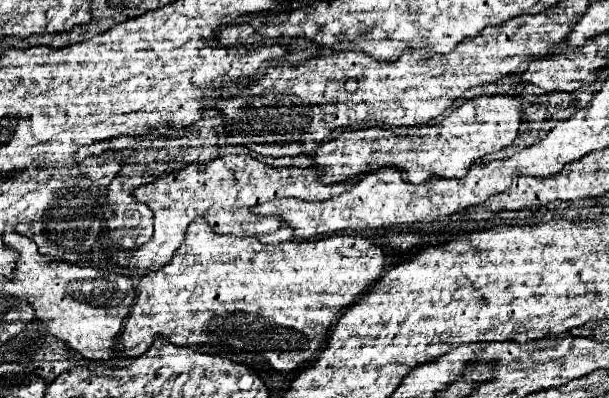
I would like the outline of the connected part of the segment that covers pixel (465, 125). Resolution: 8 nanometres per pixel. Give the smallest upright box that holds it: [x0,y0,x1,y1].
[314,96,522,184]

